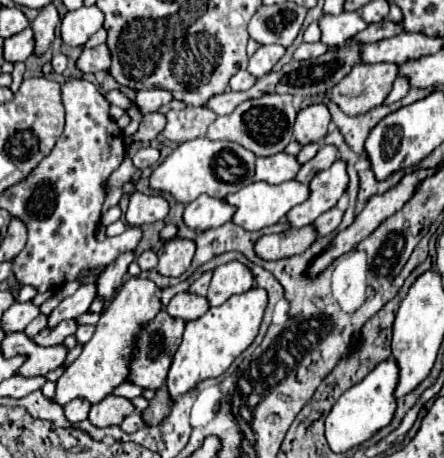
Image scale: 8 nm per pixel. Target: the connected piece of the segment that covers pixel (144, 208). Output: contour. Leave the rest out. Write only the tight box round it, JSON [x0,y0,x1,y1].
[124,182,168,226]

